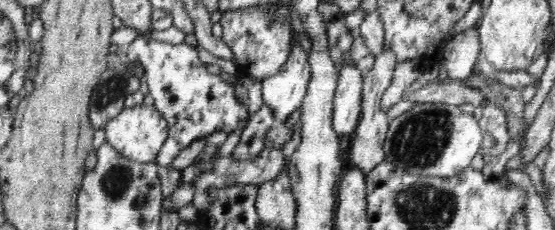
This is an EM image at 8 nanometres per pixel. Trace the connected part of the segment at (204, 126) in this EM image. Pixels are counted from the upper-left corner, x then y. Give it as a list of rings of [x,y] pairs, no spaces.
[[[137,36],[127,45],[127,58],[144,67],[149,93],[155,99],[154,108],[168,123],[168,138],[154,162],[170,166],[192,142],[207,139],[216,131],[225,132],[232,139],[241,134],[250,120],[248,108],[235,96],[234,86],[220,76],[209,74],[206,57],[187,44],[171,44]]]

